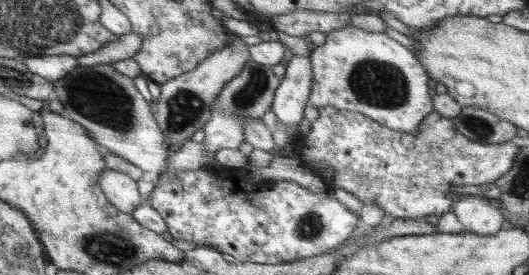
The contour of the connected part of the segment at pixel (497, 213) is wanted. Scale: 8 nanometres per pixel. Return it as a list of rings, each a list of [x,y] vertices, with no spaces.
[[[481,195],[460,197],[451,211],[467,231],[478,235],[495,234],[507,224],[507,214],[503,209]]]

